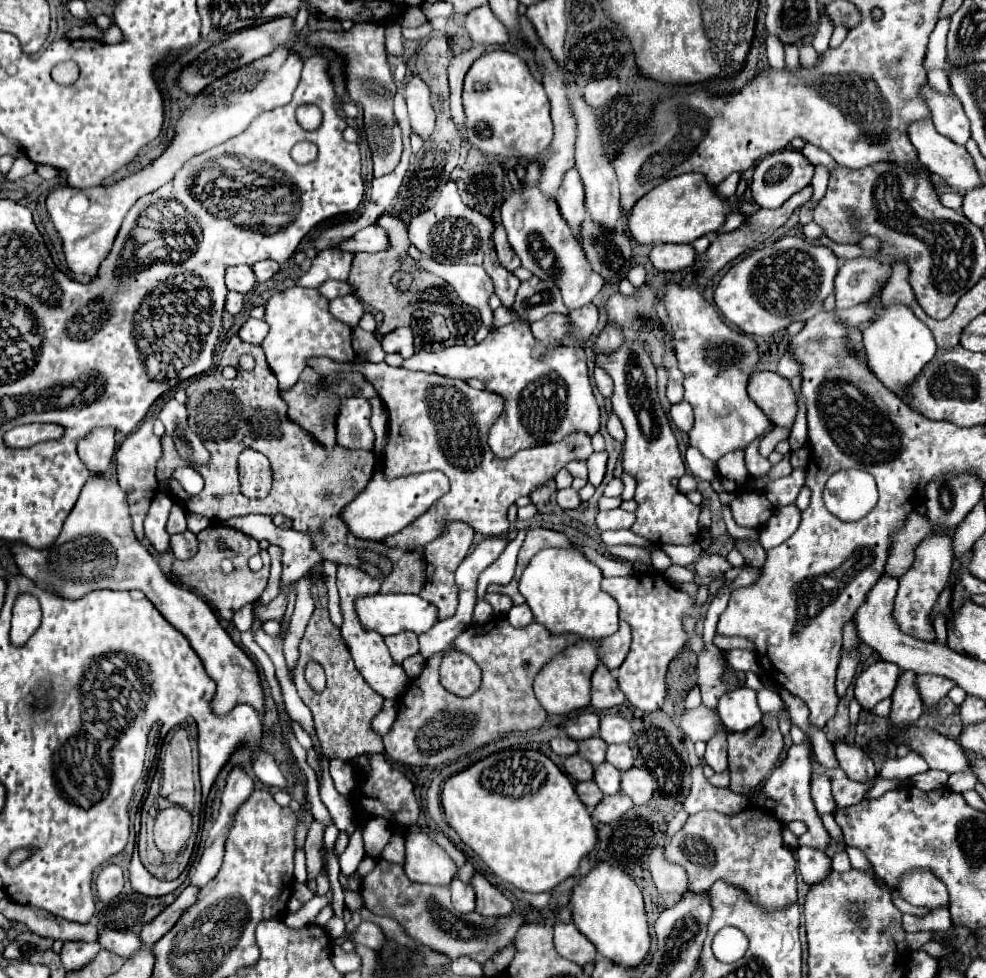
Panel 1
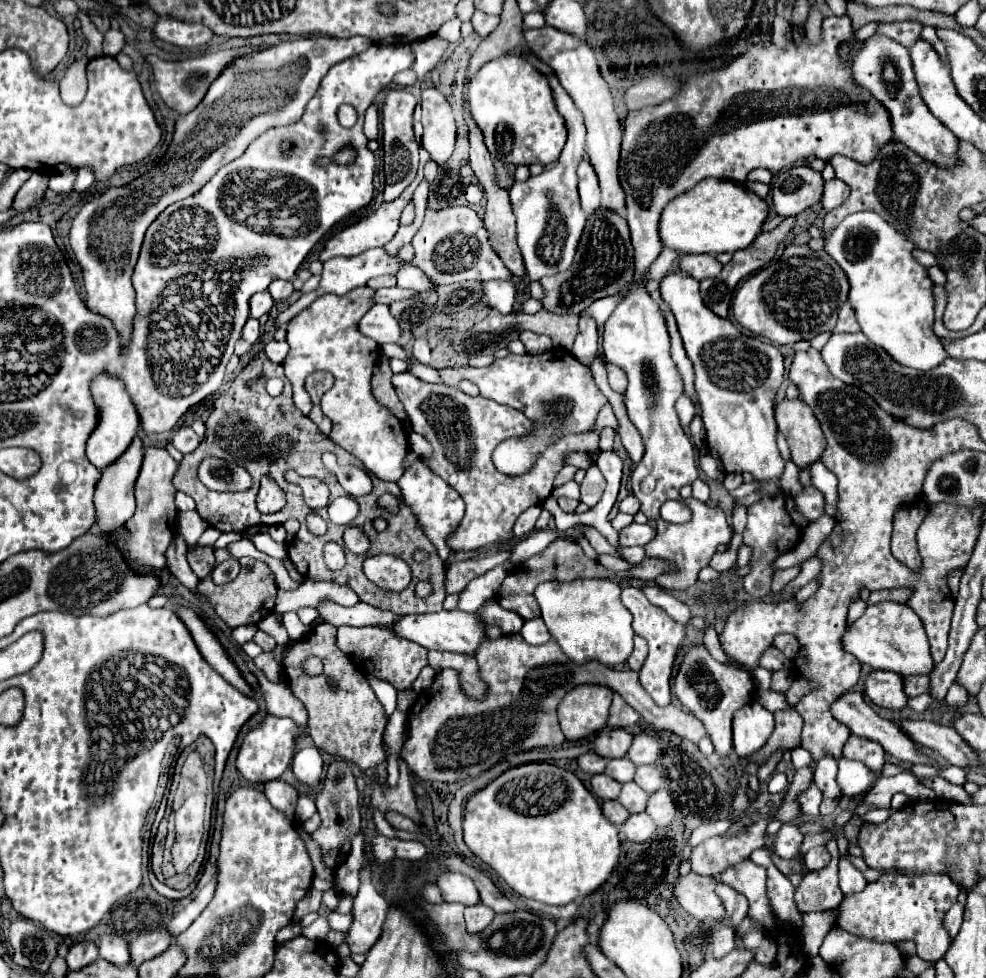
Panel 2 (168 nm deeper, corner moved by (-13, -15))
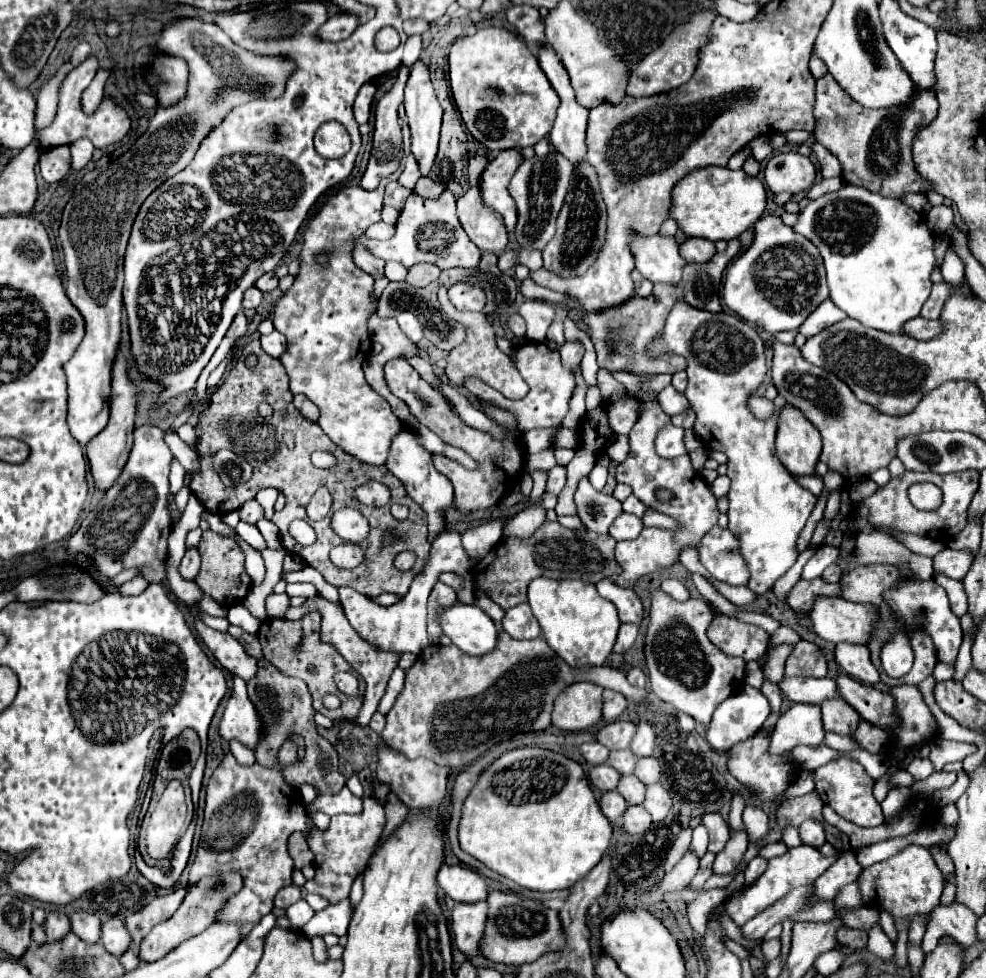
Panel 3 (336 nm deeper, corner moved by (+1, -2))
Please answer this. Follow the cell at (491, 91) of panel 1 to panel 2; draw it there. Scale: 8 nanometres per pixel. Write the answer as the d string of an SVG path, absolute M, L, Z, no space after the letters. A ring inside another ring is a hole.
M507 54L487 62L467 84L467 96L473 120L481 128L493 160L511 166L557 162L567 140L565 120L555 108L547 76L539 74L525 56Z

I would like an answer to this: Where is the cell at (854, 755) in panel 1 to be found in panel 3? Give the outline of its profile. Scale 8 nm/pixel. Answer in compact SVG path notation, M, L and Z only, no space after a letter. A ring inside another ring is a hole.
M841 697L825 699L825 703L821 703L821 715L823 715L823 727L827 731L835 731L841 735L851 735L851 731L861 721L859 713Z

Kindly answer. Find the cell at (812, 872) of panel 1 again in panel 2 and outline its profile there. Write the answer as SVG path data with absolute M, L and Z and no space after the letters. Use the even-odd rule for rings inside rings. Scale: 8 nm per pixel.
M817 846L817 848L813 848L805 854L805 866L811 868L811 872L817 872L817 870L825 868L829 864L829 860L831 860L831 856L829 856L825 846Z

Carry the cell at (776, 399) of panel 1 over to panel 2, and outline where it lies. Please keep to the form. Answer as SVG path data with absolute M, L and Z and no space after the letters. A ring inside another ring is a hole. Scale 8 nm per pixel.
M783 398L775 404L775 422L779 432L787 438L793 462L799 468L819 460L825 448L825 438L815 414L807 408L807 404L803 404L801 398Z

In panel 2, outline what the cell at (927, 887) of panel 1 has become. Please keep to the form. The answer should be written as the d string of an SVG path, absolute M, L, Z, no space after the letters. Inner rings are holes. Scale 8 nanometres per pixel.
M885 874L877 882L867 884L859 896L847 896L847 900L843 900L843 914L839 914L837 924L843 930L867 940L913 940L917 944L917 956L935 962L943 958L951 944L941 920L945 912L957 902L957 896L959 886L945 874Z

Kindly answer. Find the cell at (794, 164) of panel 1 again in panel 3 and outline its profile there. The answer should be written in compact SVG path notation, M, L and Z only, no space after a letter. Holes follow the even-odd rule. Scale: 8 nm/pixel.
M795 151L775 153L765 167L765 181L773 193L801 193L813 185L815 175L813 161Z

